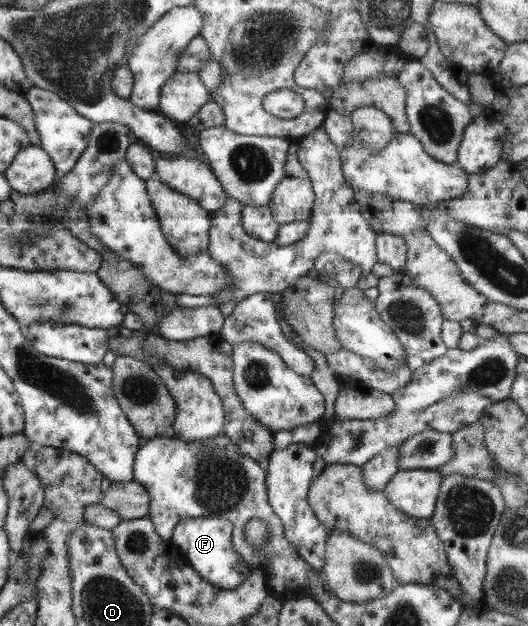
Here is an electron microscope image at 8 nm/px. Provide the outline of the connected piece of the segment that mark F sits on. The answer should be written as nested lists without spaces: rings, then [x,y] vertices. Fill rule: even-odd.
[[[185,518],[176,525],[171,542],[180,548],[200,578],[224,591],[239,585],[253,572],[232,547],[233,524],[222,518]]]

